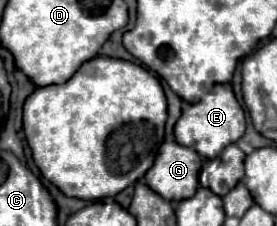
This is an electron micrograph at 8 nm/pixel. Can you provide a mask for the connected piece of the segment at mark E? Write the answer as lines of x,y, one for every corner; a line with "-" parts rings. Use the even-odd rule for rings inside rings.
231,82
215,84
201,102
185,102
181,99
182,112
175,124
175,140
193,148
203,158
215,158
227,144
233,144
245,134
245,112
233,94

